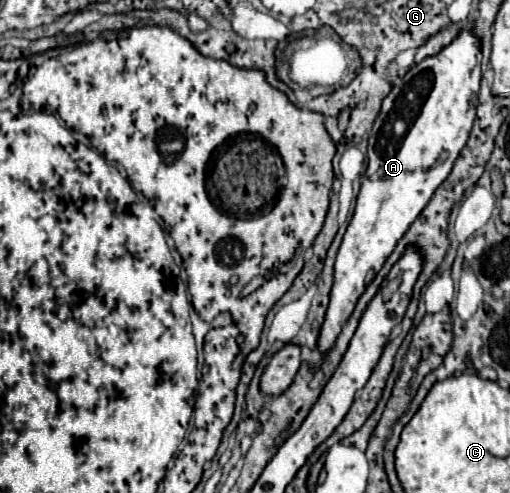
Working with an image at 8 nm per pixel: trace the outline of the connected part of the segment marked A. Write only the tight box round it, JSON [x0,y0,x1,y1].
[319,31,479,353]

